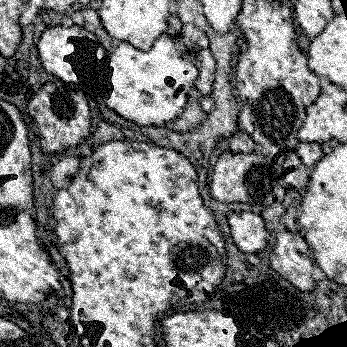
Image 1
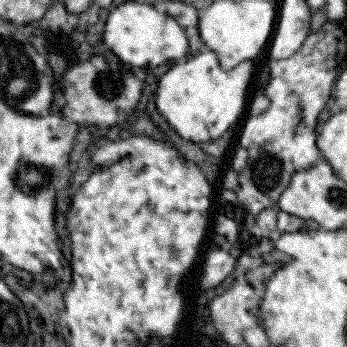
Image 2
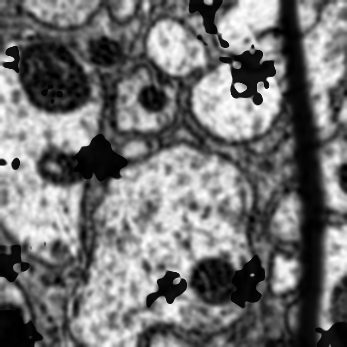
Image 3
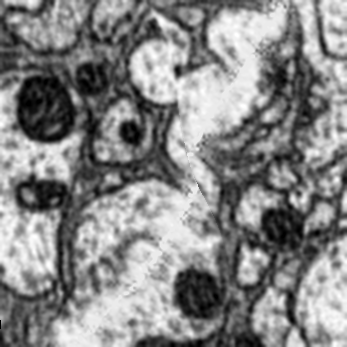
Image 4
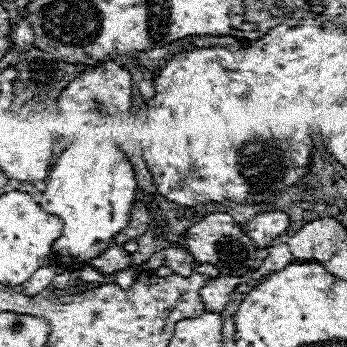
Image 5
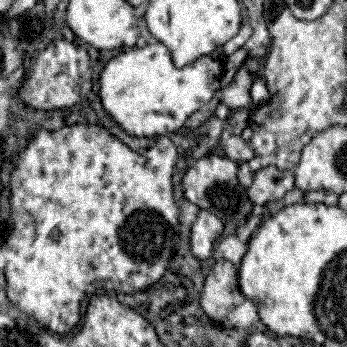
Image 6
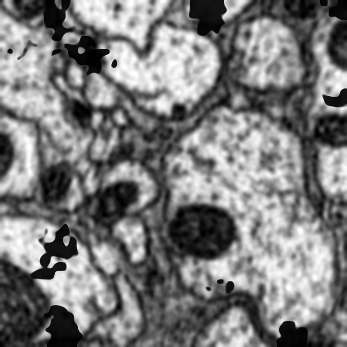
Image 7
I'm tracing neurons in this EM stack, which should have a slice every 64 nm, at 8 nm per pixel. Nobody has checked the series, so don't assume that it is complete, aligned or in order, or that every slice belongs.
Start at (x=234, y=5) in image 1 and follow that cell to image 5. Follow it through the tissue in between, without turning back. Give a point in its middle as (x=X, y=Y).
(x=8, y=336)

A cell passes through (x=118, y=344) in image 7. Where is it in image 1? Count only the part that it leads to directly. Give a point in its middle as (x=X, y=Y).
(x=292, y=259)

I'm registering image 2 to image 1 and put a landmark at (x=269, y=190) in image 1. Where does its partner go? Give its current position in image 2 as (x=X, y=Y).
(x=256, y=243)

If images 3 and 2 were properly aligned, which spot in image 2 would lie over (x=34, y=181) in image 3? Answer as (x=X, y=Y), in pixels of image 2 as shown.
(x=1, y=192)

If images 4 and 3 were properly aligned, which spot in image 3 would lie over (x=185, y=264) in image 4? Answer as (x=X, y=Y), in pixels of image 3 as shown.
(x=202, y=251)

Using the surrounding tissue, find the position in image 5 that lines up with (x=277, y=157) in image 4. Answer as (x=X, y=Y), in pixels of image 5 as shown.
(x=159, y=259)

